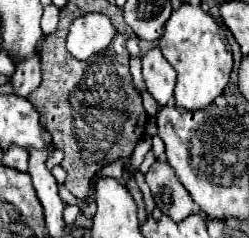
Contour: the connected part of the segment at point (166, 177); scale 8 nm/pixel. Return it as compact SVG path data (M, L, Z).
M156 160L146 172L146 182L162 214L170 216L176 222L192 214L194 202L188 198L188 190L184 190L182 182L176 178L176 174L172 174L172 168L166 162Z

